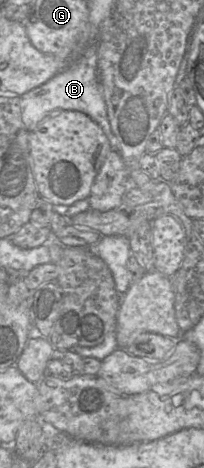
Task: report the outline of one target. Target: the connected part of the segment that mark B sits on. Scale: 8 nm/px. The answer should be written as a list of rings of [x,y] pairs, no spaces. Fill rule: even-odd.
[[[90,44],[84,52],[64,70],[46,83],[20,96],[22,120],[29,132],[48,116],[61,110],[75,110],[88,115],[103,130],[112,150],[119,152],[119,141],[113,134],[107,115],[106,102],[98,79],[97,44]]]

